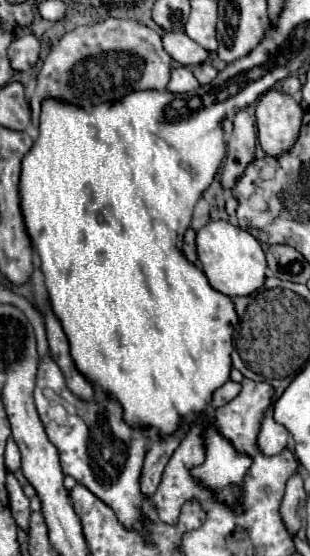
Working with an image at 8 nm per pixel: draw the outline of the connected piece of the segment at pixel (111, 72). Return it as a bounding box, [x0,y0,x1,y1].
[36,19,172,109]

